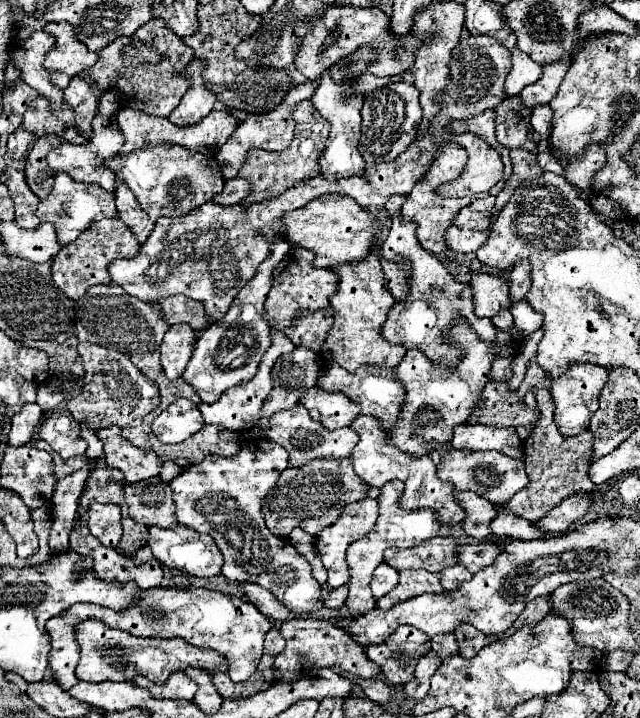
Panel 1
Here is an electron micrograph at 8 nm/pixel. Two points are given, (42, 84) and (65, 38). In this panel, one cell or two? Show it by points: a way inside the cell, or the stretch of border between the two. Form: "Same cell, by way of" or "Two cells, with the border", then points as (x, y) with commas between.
Two cells, with the border (42, 27), (46, 32), (54, 35), (56, 39), (54, 49), (49, 54), (46, 54), (45, 59), (45, 67), (49, 67), (53, 72)

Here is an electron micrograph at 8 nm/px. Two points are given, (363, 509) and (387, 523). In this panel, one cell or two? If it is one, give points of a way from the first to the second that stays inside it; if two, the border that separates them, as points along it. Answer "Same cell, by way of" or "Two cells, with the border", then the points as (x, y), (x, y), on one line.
Two cells, with the border (349, 583), (350, 575), (346, 562), (346, 550), (350, 547), (350, 544), (363, 538), (374, 529), (379, 516), (377, 499)

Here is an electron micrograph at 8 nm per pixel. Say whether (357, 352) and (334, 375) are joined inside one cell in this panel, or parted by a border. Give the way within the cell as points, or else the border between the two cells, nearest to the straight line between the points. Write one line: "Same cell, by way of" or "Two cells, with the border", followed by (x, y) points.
Two cells, with the border (324, 365), (341, 366), (344, 370), (347, 370), (351, 373), (357, 372), (363, 365), (368, 364), (378, 365), (389, 369), (395, 369)

